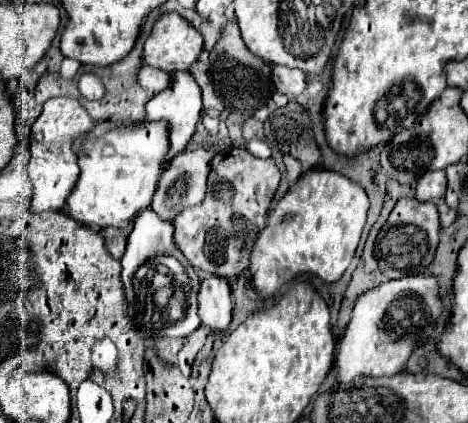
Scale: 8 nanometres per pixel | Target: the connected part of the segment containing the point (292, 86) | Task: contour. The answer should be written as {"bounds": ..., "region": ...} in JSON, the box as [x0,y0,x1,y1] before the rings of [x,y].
{"bounds":[271,66,305,98],"region":[[[273,66],[271,70],[271,80],[277,88],[277,92],[287,94],[289,98],[299,96],[305,90],[305,74],[299,68],[289,68],[289,66]]]}

